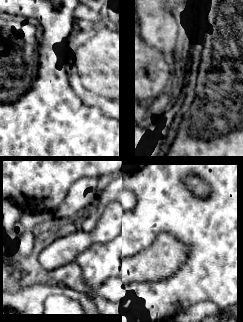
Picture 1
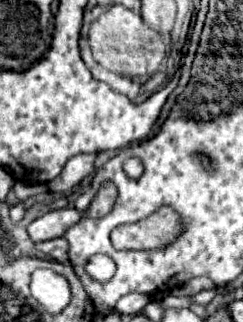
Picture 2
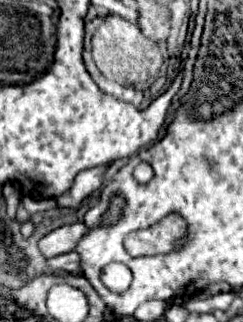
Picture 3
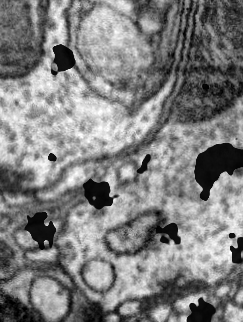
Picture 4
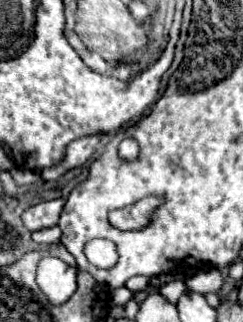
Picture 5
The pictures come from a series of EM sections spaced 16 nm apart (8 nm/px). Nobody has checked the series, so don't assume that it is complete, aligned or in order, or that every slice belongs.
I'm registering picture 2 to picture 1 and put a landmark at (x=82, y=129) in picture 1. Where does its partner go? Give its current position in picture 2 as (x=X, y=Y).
(x=90, y=103)

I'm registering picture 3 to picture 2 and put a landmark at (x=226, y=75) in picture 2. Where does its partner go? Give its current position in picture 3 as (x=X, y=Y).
(x=228, y=74)

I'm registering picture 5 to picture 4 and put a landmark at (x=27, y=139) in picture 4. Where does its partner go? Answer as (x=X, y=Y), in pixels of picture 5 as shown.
(x=25, y=117)

